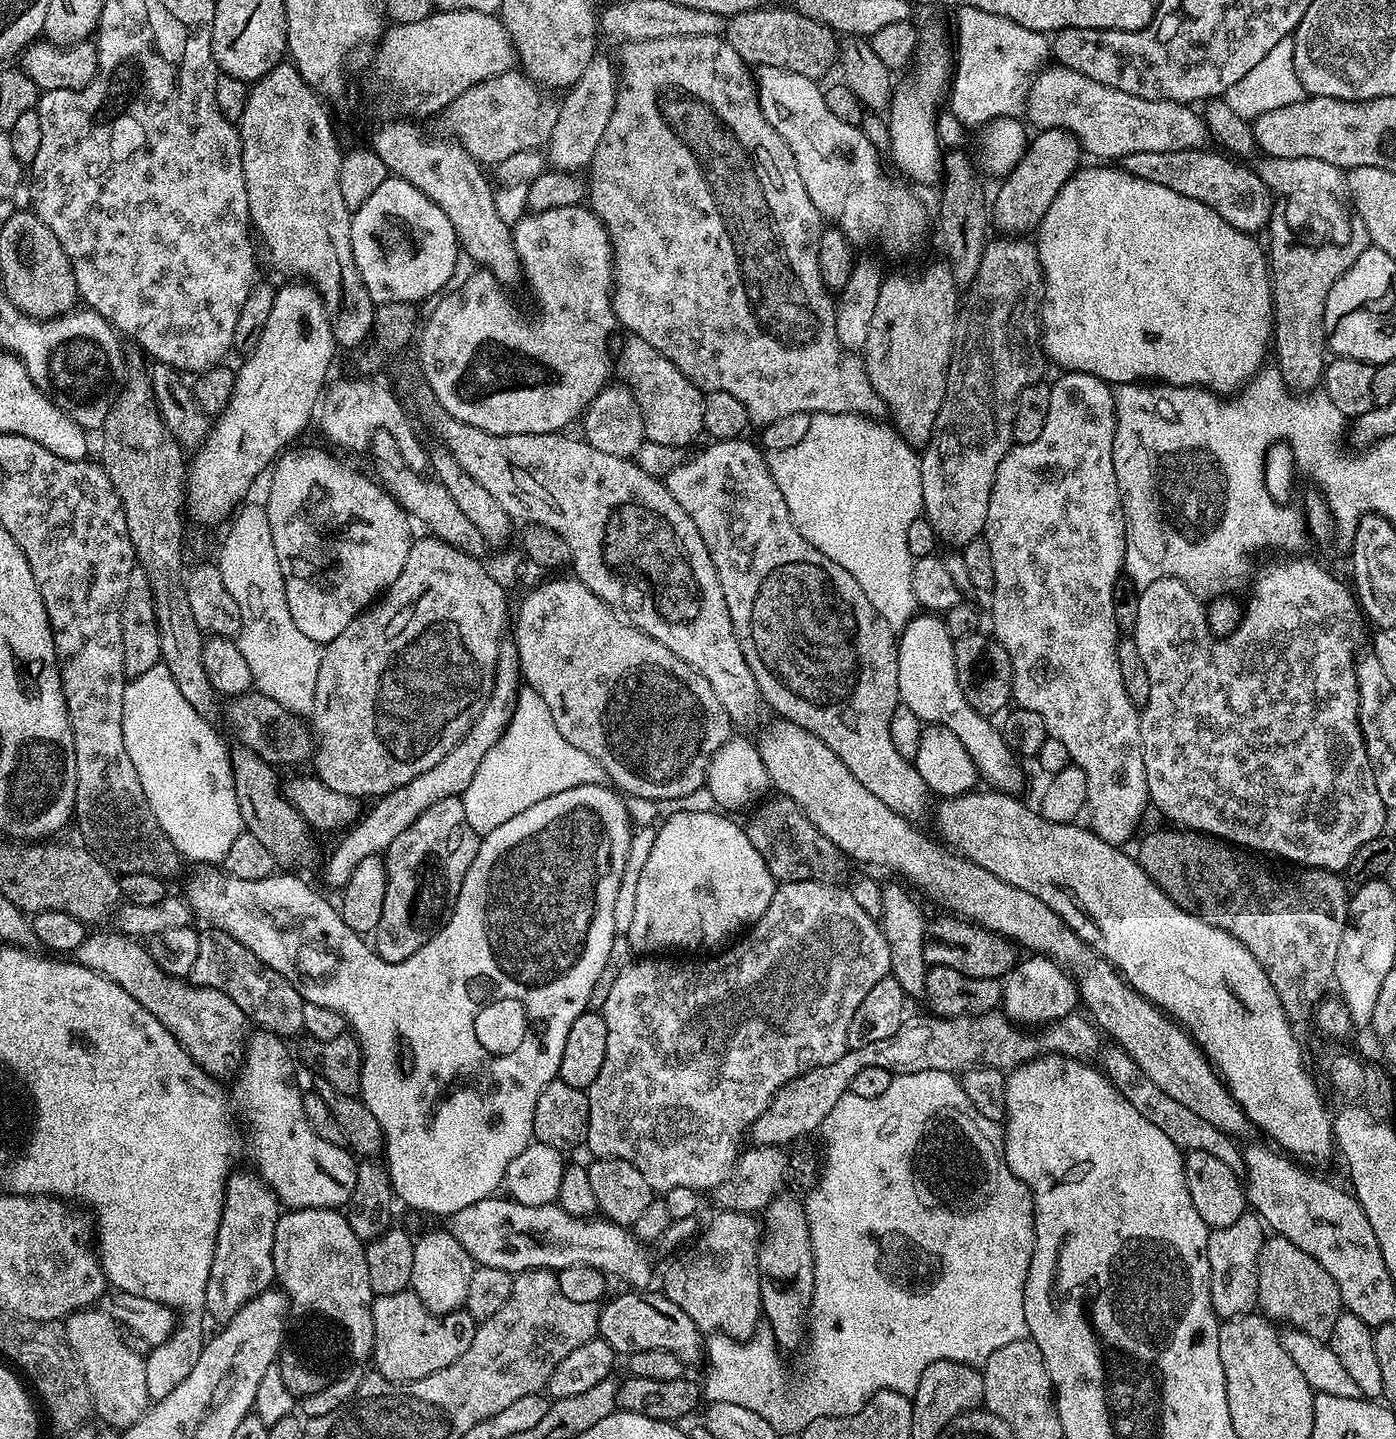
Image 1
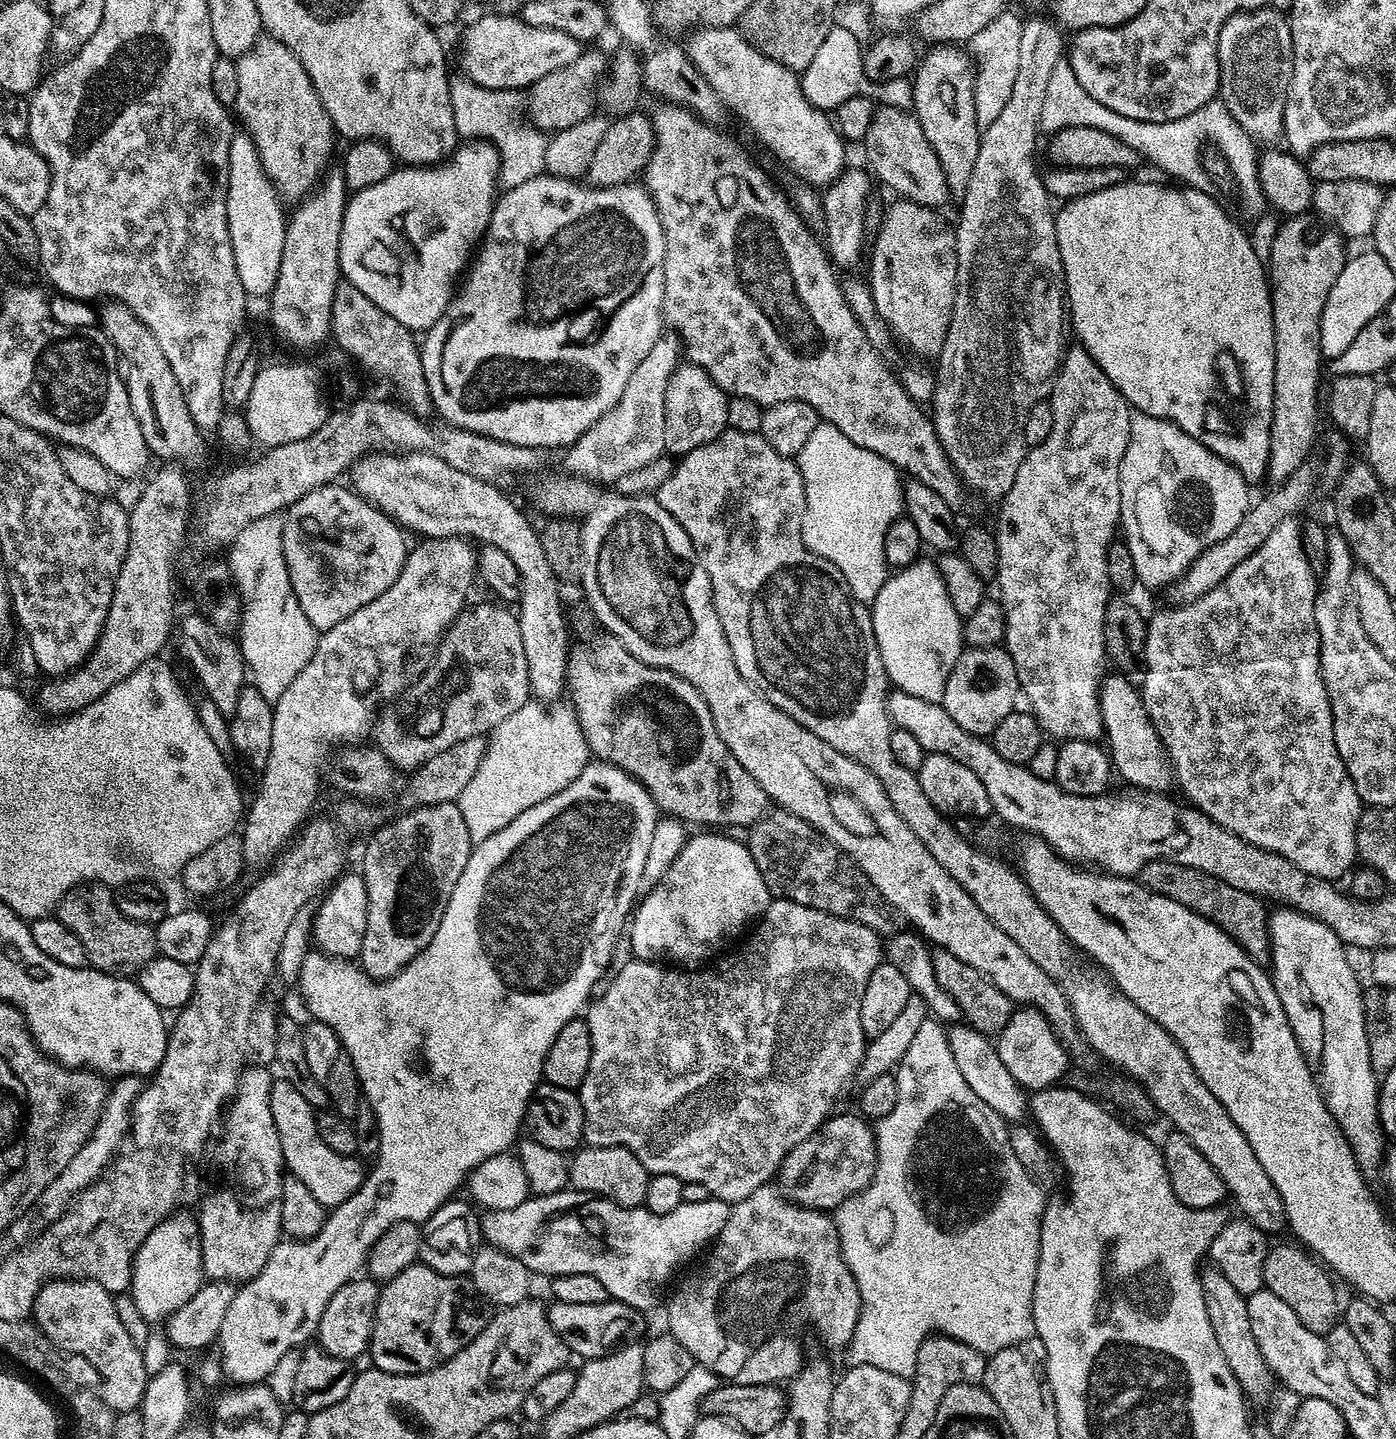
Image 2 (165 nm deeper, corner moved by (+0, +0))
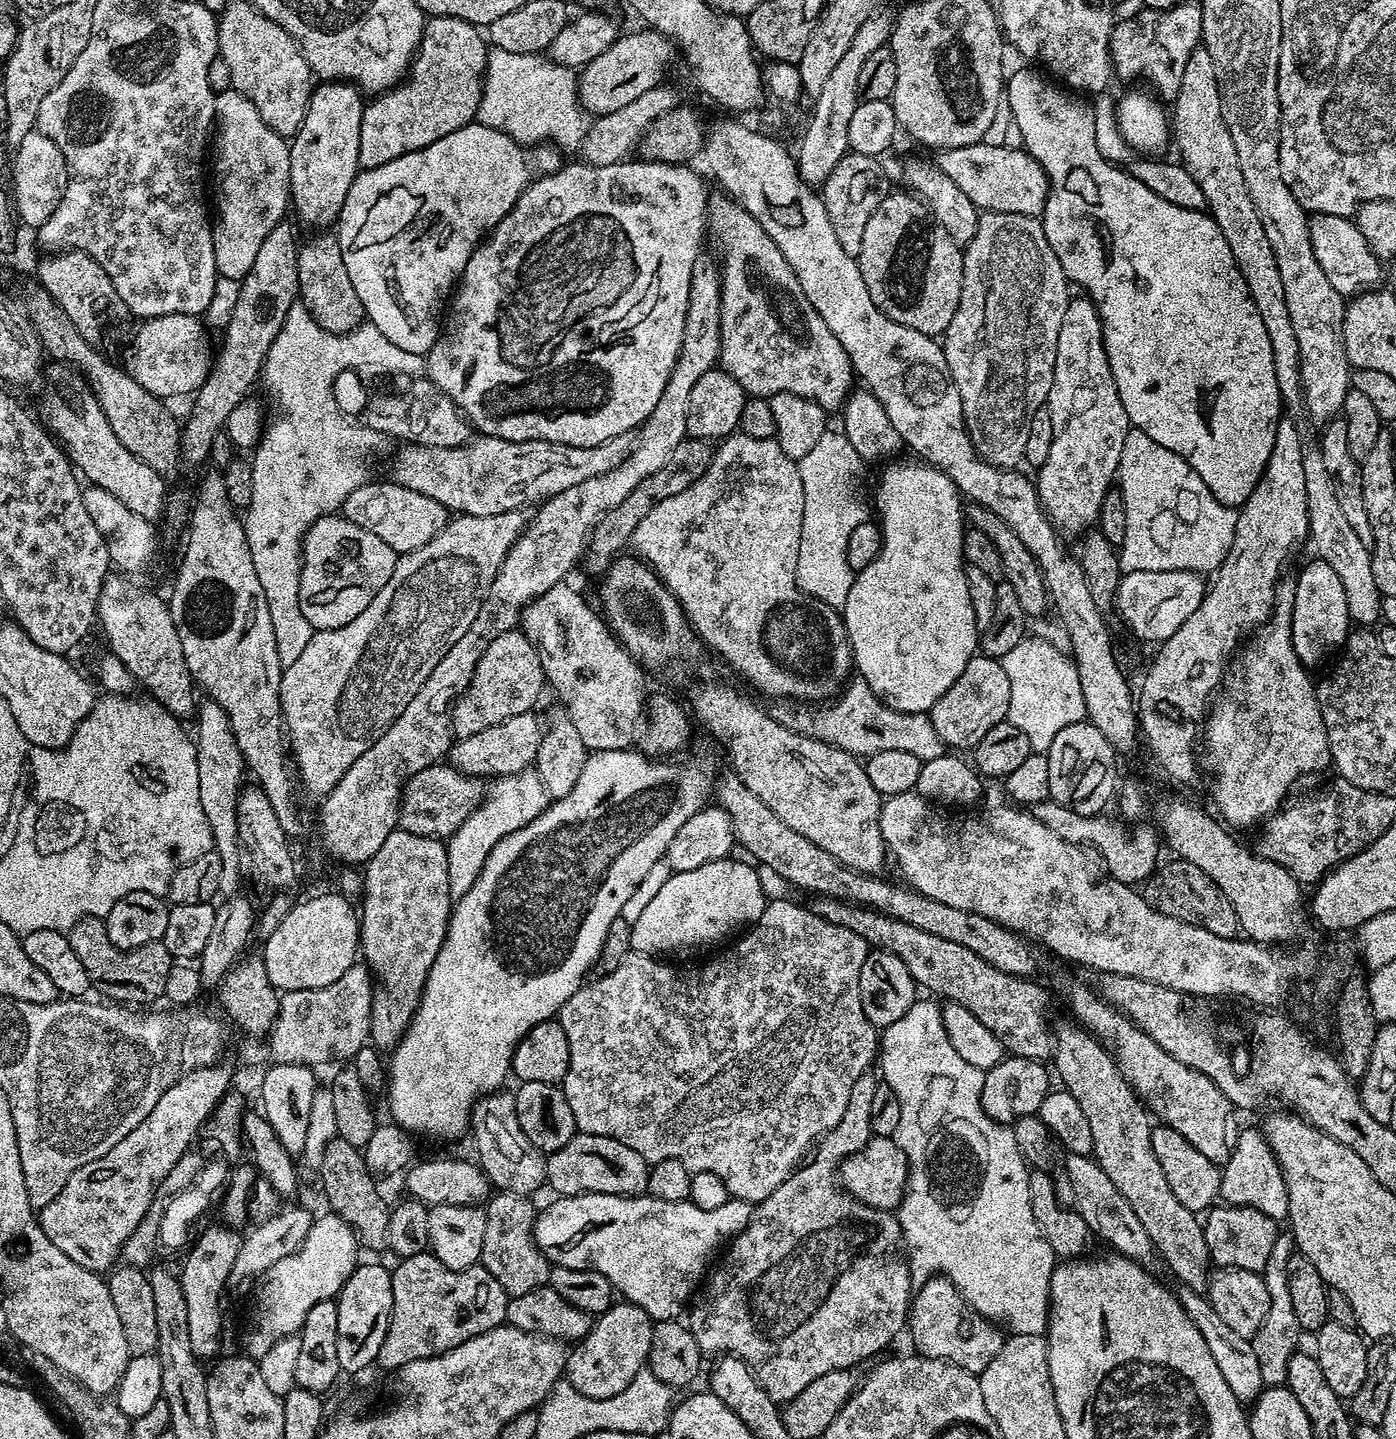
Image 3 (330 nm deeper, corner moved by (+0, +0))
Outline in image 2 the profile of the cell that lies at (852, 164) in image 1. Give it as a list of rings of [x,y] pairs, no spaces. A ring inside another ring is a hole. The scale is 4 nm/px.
[[[736,26],[699,27],[688,38],[688,58],[702,78],[706,78],[721,105],[727,111],[729,108],[800,182],[823,190],[840,177],[846,167],[845,141],[836,131],[829,113],[815,108],[806,100],[797,73],[750,46]]]

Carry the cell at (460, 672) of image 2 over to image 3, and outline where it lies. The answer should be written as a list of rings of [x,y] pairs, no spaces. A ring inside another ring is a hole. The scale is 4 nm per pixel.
[[[513,630],[502,634],[494,638],[494,642],[490,642],[486,654],[482,654],[474,670],[468,689],[452,705],[452,731],[457,737],[463,738],[486,730],[486,726],[506,722],[506,718],[514,718],[514,714],[531,712],[537,707],[536,699],[539,698],[543,688],[546,688],[546,681],[544,667],[540,661],[540,651],[525,638],[523,631]]]

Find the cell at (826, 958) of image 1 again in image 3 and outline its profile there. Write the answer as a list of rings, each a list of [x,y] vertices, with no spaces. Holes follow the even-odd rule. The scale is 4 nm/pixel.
[[[787,898],[765,903],[764,912],[760,915],[760,919],[745,931],[748,933],[729,952],[724,952],[721,956],[706,961],[701,968],[688,968],[685,972],[679,972],[672,965],[672,962],[665,962],[663,959],[654,956],[645,956],[643,952],[631,951],[626,958],[622,958],[622,962],[618,962],[618,966],[607,969],[603,973],[605,976],[600,976],[597,980],[589,979],[581,984],[574,994],[570,994],[570,998],[558,1013],[562,1030],[566,1030],[566,1038],[570,1041],[570,1066],[564,1075],[562,1087],[566,1094],[566,1102],[570,1102],[570,1110],[574,1110],[574,1122],[579,1131],[614,1138],[618,1142],[630,1146],[630,1150],[638,1150],[638,1154],[642,1154],[642,1158],[647,1160],[649,1165],[662,1162],[666,1158],[674,1158],[678,1162],[682,1162],[682,1166],[686,1166],[692,1173],[709,1172],[714,1174],[718,1178],[722,1178],[729,1197],[746,1200],[749,1204],[755,1206],[761,1200],[770,1198],[770,1194],[774,1194],[774,1190],[778,1190],[778,1186],[782,1186],[782,1182],[786,1182],[788,1175],[803,1161],[815,1141],[819,1140],[828,1129],[838,1126],[838,1118],[842,1118],[842,1114],[846,1114],[846,1101],[850,1098],[850,1090],[854,1087],[854,1082],[858,1082],[858,1078],[862,1078],[862,1074],[873,1067],[878,1056],[878,1029],[866,1018],[866,1014],[862,1010],[862,998],[858,990],[858,974],[862,974],[862,962],[866,962],[870,946],[862,937],[854,934],[853,930],[828,922],[826,918],[819,917],[818,914],[812,912],[811,907],[804,905],[803,908],[802,905],[795,904],[793,900]]]

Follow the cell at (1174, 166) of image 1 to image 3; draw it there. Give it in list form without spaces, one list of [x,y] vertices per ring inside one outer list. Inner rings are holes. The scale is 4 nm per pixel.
[[[984,143],[971,144],[970,146],[958,146],[946,148],[935,157],[934,163],[940,167],[942,174],[954,178],[954,183],[974,202],[977,208],[985,212],[1017,212],[1027,216],[1043,217],[1046,198],[1048,197],[1048,175],[1043,166],[1037,160],[1025,152],[1023,147],[1010,148],[1007,143],[990,146]]]

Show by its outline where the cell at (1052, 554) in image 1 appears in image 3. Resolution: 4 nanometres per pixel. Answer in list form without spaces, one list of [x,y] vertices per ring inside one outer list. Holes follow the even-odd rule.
[[[1087,295],[1069,299],[1066,315],[1062,317],[1062,330],[1058,330],[1058,350],[1054,362],[1054,382],[1046,407],[1054,422],[1054,442],[1050,442],[1050,455],[1035,473],[1036,493],[1044,512],[1056,531],[1065,537],[1087,533],[1099,521],[1102,502],[1113,487],[1120,470],[1122,446],[1129,430],[1126,406],[1118,398],[1118,386],[1114,386],[1114,374],[1104,349],[1104,327],[1098,310]]]

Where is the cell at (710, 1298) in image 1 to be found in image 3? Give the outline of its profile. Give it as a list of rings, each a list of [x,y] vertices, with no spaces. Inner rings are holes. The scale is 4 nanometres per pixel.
[[[872,1070],[864,1072],[862,1078],[858,1078],[858,1082],[854,1082],[854,1087],[850,1090],[850,1098],[846,1101],[846,1114],[842,1114],[842,1118],[838,1118],[838,1126],[828,1129],[819,1140],[815,1141],[814,1147],[805,1155],[802,1163],[788,1175],[786,1182],[782,1182],[782,1186],[778,1186],[778,1190],[774,1190],[774,1194],[770,1194],[770,1198],[761,1200],[753,1207],[752,1221],[739,1234],[732,1237],[723,1253],[724,1261],[720,1265],[717,1263],[711,1269],[710,1275],[703,1285],[704,1293],[702,1293],[703,1288],[699,1293],[700,1301],[698,1301],[698,1296],[695,1303],[691,1305],[692,1313],[690,1313],[690,1308],[687,1313],[689,1316],[686,1316],[688,1329],[694,1334],[694,1342],[698,1342],[701,1353],[708,1355],[709,1352],[712,1358],[727,1354],[746,1361],[756,1373],[757,1382],[780,1406],[787,1404],[798,1394],[802,1394],[802,1390],[806,1390],[806,1386],[810,1386],[810,1382],[814,1382],[814,1378],[822,1378],[822,1374],[830,1374],[834,1370],[859,1365],[861,1363],[859,1360],[870,1359],[875,1352],[882,1351],[900,1331],[905,1331],[906,1328],[914,1286],[908,1273],[907,1263],[901,1257],[899,1260],[896,1256],[888,1256],[888,1251],[895,1244],[901,1243],[900,1221],[891,1211],[883,1208],[871,1208],[858,1202],[854,1197],[845,1194],[838,1183],[840,1163],[850,1154],[862,1150],[862,1146],[866,1146],[866,1142],[873,1137],[870,1130],[870,1109],[874,1099],[874,1090],[878,1090],[880,1083],[877,1073]]]

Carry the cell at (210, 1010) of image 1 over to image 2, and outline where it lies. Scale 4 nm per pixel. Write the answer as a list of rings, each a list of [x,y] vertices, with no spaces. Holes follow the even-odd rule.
[[[267,1067],[245,1068],[240,1074],[240,1083],[237,1084],[236,1091],[222,1116],[224,1133],[220,1136],[220,1176],[224,1181],[221,1182],[220,1188],[214,1189],[201,1202],[200,1212],[198,1211],[202,1266],[205,1277],[209,1281],[253,1280],[262,1270],[262,1266],[266,1266],[266,1258],[270,1258],[274,1246],[282,1239],[280,1195],[286,1169],[280,1131],[274,1122],[274,1110],[272,1109],[274,1076],[268,1072],[270,1071]]]

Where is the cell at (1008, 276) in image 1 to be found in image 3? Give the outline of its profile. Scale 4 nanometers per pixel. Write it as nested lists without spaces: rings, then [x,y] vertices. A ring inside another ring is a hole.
[[[981,211],[974,238],[963,245],[962,294],[950,326],[942,334],[946,366],[962,398],[964,425],[974,450],[986,462],[1015,469],[1024,459],[1030,418],[1045,407],[1054,382],[1058,330],[1070,299],[1070,281],[1058,262],[1058,254],[1046,242],[1046,230],[1035,216],[1017,212]]]

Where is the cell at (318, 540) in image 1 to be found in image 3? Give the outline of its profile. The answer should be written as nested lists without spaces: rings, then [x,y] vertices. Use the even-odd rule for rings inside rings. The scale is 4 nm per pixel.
[[[343,514],[319,516],[308,525],[304,534],[300,561],[298,600],[306,621],[316,630],[354,622],[354,618],[358,618],[358,614],[374,602],[378,590],[390,582],[397,559],[397,552],[386,546],[378,534],[370,534],[370,530],[354,526],[354,522],[347,520]]]

